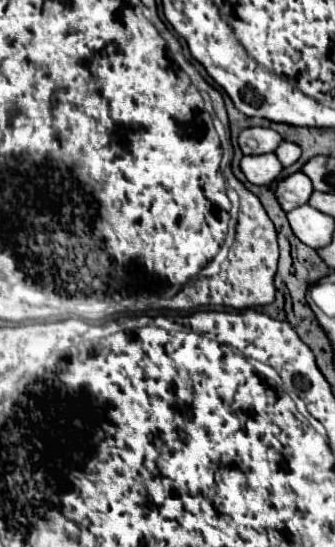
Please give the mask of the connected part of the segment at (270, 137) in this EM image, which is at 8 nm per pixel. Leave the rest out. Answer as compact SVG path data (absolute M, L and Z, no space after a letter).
M245 128L237 136L243 154L267 154L281 144L281 136L269 128Z

